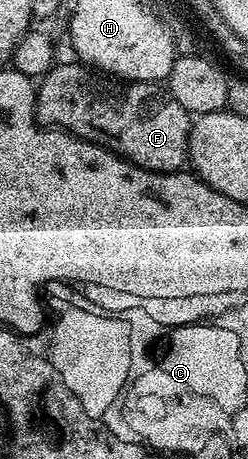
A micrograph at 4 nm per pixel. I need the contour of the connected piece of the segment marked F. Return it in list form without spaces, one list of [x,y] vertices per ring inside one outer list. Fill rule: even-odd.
[[[75,61],[53,65],[39,79],[39,105],[36,120],[48,128],[59,128],[77,138],[98,140],[101,146],[124,158],[133,166],[141,166],[158,174],[175,174],[183,171],[188,156],[188,134],[192,131],[193,115],[178,100],[174,100],[163,85],[155,82],[128,82],[113,80],[95,69]]]

